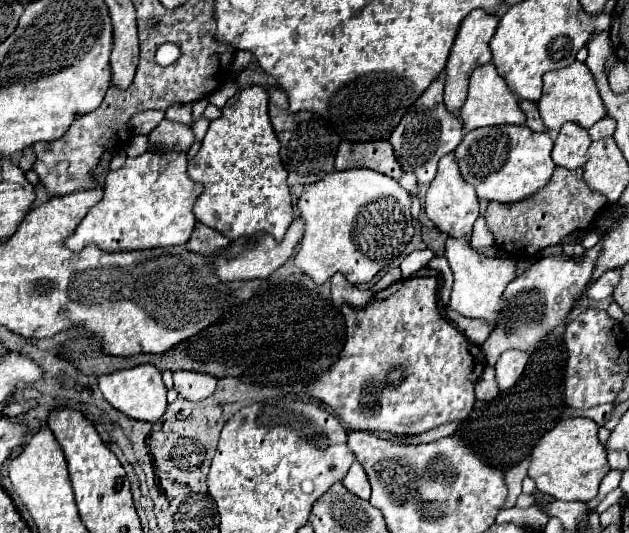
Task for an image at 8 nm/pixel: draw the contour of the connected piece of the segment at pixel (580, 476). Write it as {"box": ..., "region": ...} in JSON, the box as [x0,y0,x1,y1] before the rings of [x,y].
{"box":[528,417,610,501],"region":[[[572,417],[572,419],[560,421],[552,431],[548,431],[538,441],[538,445],[532,451],[528,477],[536,483],[536,489],[540,493],[550,495],[554,499],[560,499],[560,501],[590,501],[590,499],[596,497],[598,485],[608,471],[610,471],[610,467],[606,463],[606,449],[598,441],[598,425],[592,419],[586,419],[586,417]]]}

